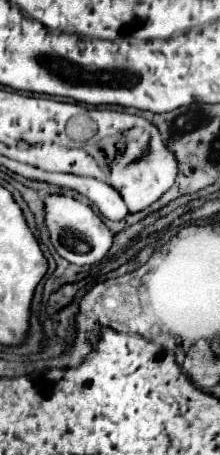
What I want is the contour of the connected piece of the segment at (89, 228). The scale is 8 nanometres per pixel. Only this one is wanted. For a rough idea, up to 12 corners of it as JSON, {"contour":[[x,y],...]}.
{"contour":[[46,199],[56,251],[94,265],[110,251],[110,229],[88,205]]}

